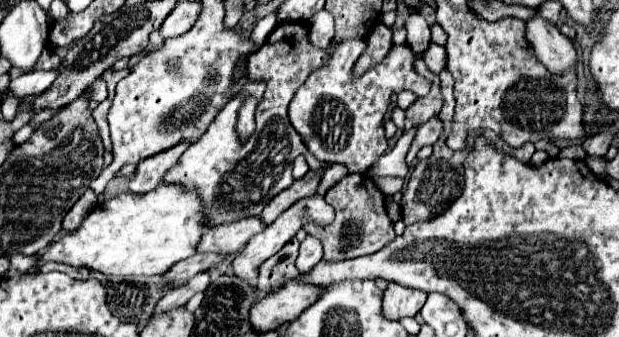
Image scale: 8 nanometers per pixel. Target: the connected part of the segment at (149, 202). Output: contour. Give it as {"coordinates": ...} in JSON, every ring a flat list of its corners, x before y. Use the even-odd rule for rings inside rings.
{"coordinates":[[160,182,158,188,148,194,118,194,98,204,76,232,50,244,38,264,54,260,98,270,108,276,164,274,176,262,196,254,198,242,208,228,208,216,202,208,198,190,188,190,178,182]]}

